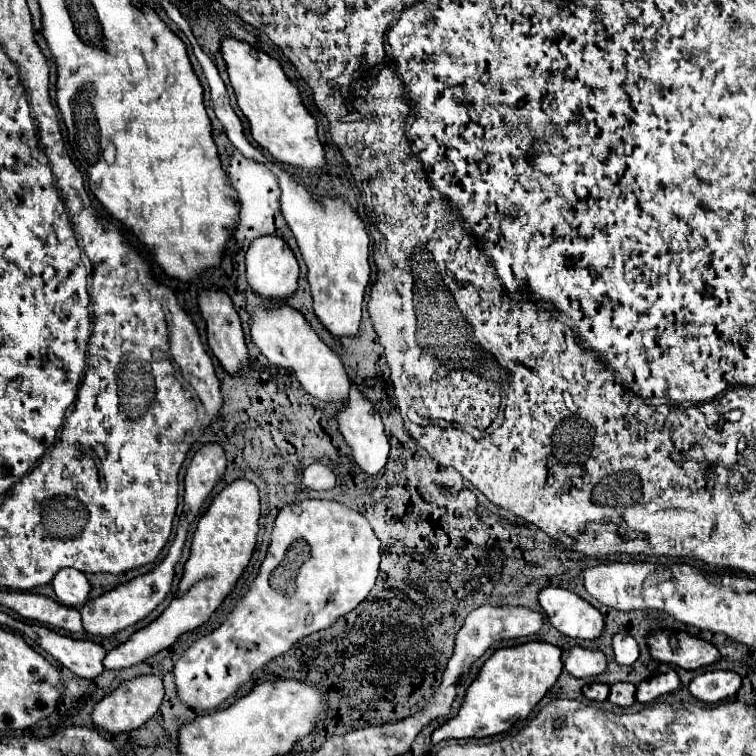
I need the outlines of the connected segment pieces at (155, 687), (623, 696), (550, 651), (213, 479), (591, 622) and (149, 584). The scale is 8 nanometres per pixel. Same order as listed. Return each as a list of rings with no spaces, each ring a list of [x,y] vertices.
[[[142,675],[142,677],[136,677],[136,679],[122,683],[110,695],[100,699],[92,711],[92,721],[96,727],[100,727],[112,735],[128,733],[128,731],[142,727],[148,719],[152,719],[156,715],[156,711],[160,709],[162,699],[164,699],[162,679],[156,675]]]
[[[614,683],[610,687],[608,701],[620,707],[630,707],[636,701],[636,685],[632,683]]]
[[[530,641],[516,647],[498,649],[480,669],[476,681],[468,687],[466,699],[458,715],[446,721],[432,733],[432,743],[448,739],[472,739],[472,737],[490,737],[510,731],[516,721],[522,721],[530,715],[534,705],[548,693],[562,673],[562,651],[544,641]]]
[[[204,445],[192,459],[184,483],[184,509],[198,517],[206,497],[214,489],[214,485],[222,479],[226,469],[226,457],[220,445]]]
[[[546,587],[540,591],[538,601],[550,623],[566,637],[592,641],[604,633],[604,617],[600,611],[568,589]]]
[[[180,527],[180,533],[174,537],[174,541],[172,541],[172,545],[168,549],[168,555],[164,557],[164,561],[154,571],[150,571],[146,575],[138,575],[132,581],[128,581],[124,585],[118,585],[116,589],[100,595],[94,601],[86,601],[82,605],[82,609],[80,609],[86,633],[108,637],[108,635],[114,635],[116,631],[122,631],[122,629],[126,629],[126,627],[142,621],[148,613],[152,613],[166,599],[166,595],[172,589],[174,567],[176,567],[176,563],[178,563],[178,559],[182,555],[184,543],[186,543],[186,531],[182,531],[182,527]]]

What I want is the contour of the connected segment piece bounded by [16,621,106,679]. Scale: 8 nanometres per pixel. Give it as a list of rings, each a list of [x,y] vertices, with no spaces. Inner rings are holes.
[[[16,621],[16,631],[30,637],[46,653],[50,653],[60,665],[68,667],[78,677],[94,679],[104,671],[102,661],[106,657],[106,651],[98,643],[92,643],[88,639],[72,639],[34,623],[26,625]]]

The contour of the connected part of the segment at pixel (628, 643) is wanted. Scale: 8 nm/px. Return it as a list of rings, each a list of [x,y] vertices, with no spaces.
[[[618,633],[612,639],[612,649],[614,649],[616,661],[620,665],[632,665],[638,659],[638,655],[640,655],[636,639],[632,635],[628,635],[628,633]]]

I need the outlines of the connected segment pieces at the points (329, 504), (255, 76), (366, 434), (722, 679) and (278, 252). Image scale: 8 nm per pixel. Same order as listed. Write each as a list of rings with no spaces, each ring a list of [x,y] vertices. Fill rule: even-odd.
[[[306,499],[280,509],[266,559],[260,575],[254,579],[250,591],[232,609],[228,619],[208,637],[190,645],[174,665],[174,683],[180,701],[190,709],[218,709],[224,701],[234,697],[238,689],[252,679],[252,673],[262,669],[272,659],[284,655],[294,643],[316,631],[328,629],[338,617],[358,607],[374,587],[380,565],[380,541],[370,523],[358,511],[348,509],[336,501]]]
[[[224,39],[220,51],[228,67],[228,77],[236,93],[238,107],[250,123],[254,141],[280,163],[302,167],[310,173],[324,169],[326,159],[324,147],[316,135],[316,121],[302,105],[298,89],[288,81],[280,63],[236,39]]]
[[[352,385],[352,391],[350,391],[350,397],[348,397],[348,403],[344,407],[344,411],[338,413],[338,425],[340,425],[340,433],[344,435],[346,443],[350,445],[352,449],[352,455],[354,455],[354,461],[356,465],[368,473],[368,475],[378,475],[380,469],[386,465],[388,461],[388,451],[390,451],[390,443],[388,443],[388,437],[384,433],[384,425],[382,425],[382,419],[378,415],[378,411],[374,409],[374,405],[358,391],[356,385]]]
[[[708,671],[698,675],[690,685],[690,693],[706,703],[718,703],[738,693],[740,675],[734,671]]]
[[[274,235],[254,239],[246,253],[246,279],[252,291],[264,299],[288,299],[298,287],[298,261],[292,249]]]

